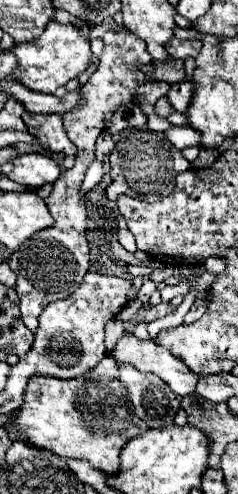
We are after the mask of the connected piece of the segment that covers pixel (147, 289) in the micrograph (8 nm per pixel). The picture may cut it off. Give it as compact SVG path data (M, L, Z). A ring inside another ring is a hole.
M144 279L144 283L142 283L142 287L140 287L140 293L138 293L138 301L142 301L142 305L144 307L148 307L148 299L150 299L150 295L156 291L156 283L152 283L150 279Z

